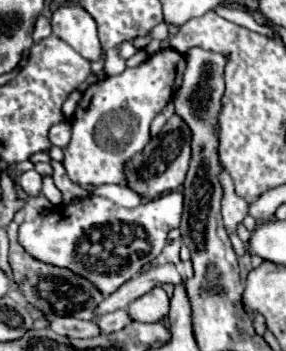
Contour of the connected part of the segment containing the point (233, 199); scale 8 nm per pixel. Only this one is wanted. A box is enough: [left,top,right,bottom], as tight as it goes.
[218,168,248,232]

